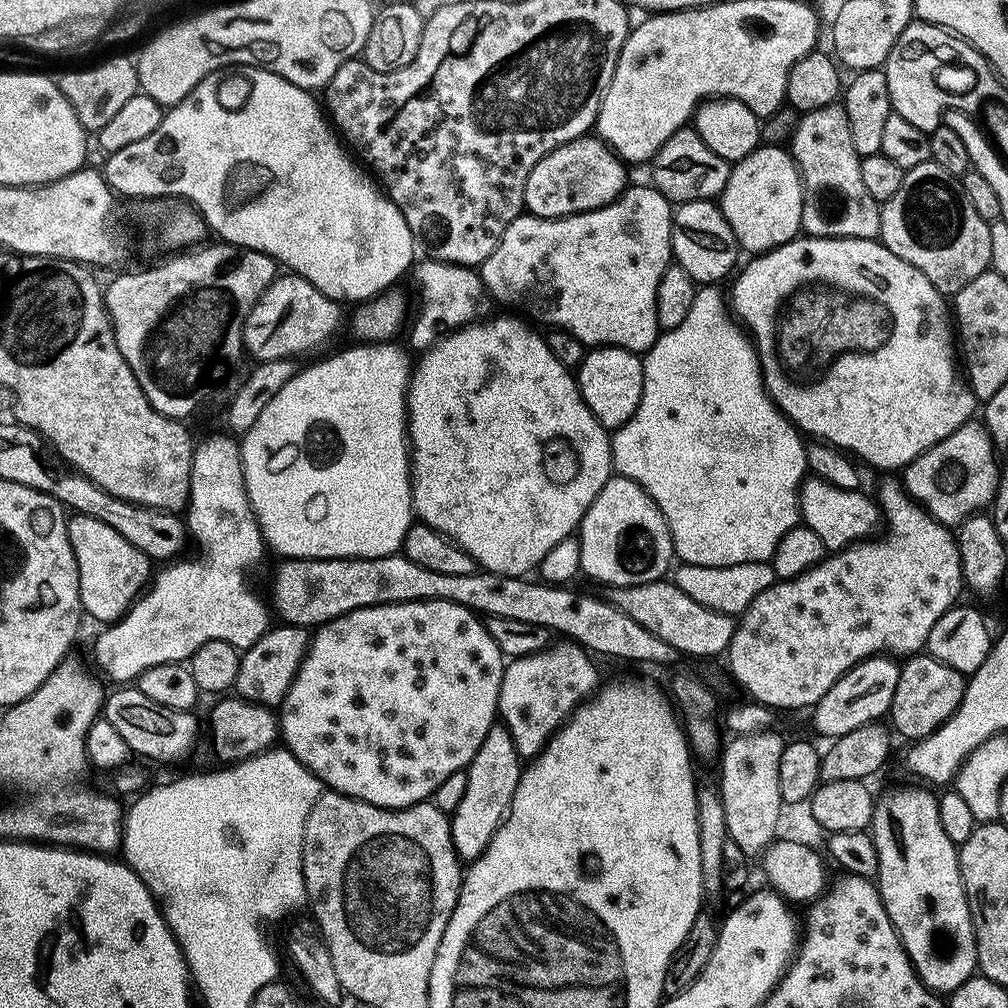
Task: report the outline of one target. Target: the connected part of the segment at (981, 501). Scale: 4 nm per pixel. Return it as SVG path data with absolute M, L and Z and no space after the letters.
M973 422L950 434L950 438L903 469L902 483L908 495L928 515L945 528L956 530L965 520L993 507L1001 475L1001 465L996 464L996 456L998 452L987 429Z

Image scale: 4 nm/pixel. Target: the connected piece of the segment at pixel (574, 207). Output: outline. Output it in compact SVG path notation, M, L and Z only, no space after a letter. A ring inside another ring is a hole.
M592 134L582 136L533 166L524 191L524 207L543 220L565 220L567 216L597 212L619 200L628 190L627 170L627 165L604 141Z

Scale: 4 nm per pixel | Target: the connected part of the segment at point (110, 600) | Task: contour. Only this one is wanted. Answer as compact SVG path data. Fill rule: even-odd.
M73 515L68 520L70 546L78 562L80 597L84 611L101 626L109 626L124 618L149 587L154 576L153 561L111 529L105 522L92 517Z

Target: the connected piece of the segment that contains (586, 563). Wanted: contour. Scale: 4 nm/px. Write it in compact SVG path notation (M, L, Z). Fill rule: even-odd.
M617 475L609 480L602 494L598 494L594 506L590 506L578 529L583 575L588 575L596 584L605 584L608 590L646 586L647 583L663 581L674 568L674 564L664 564L664 560L668 560L668 538L671 535L662 510L652 501L650 494L646 494L642 486L630 482L622 475ZM636 508L640 508L640 552L621 551L621 548L632 548L632 544L636 544Z

